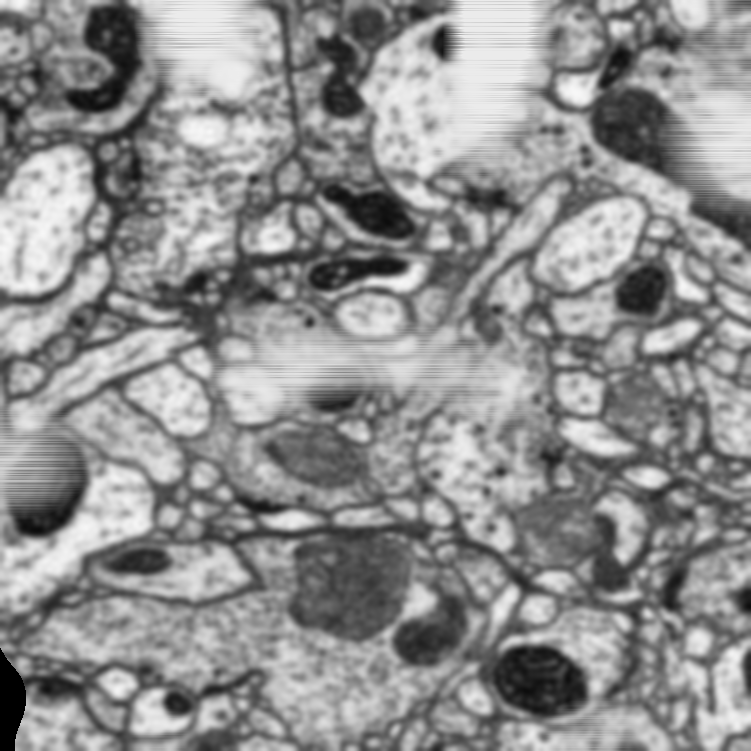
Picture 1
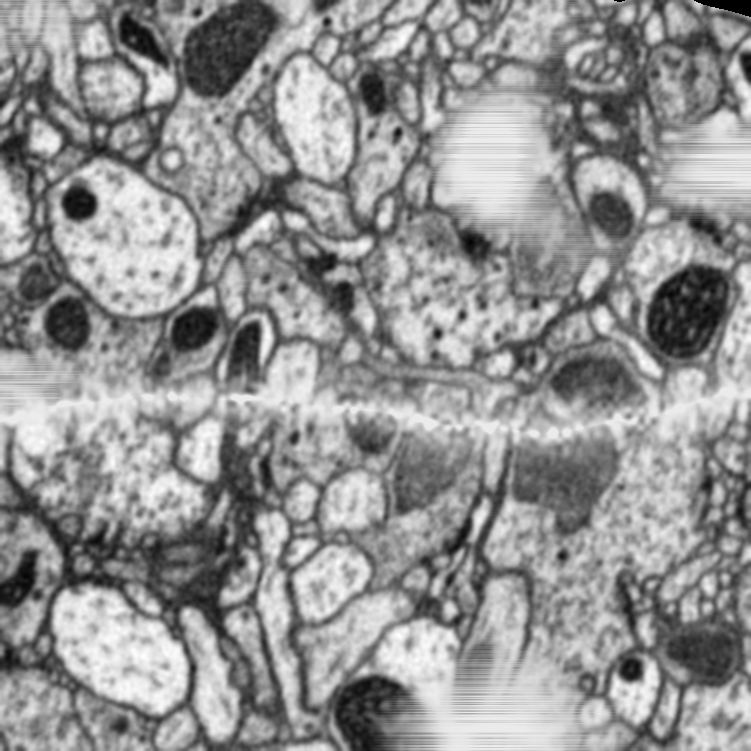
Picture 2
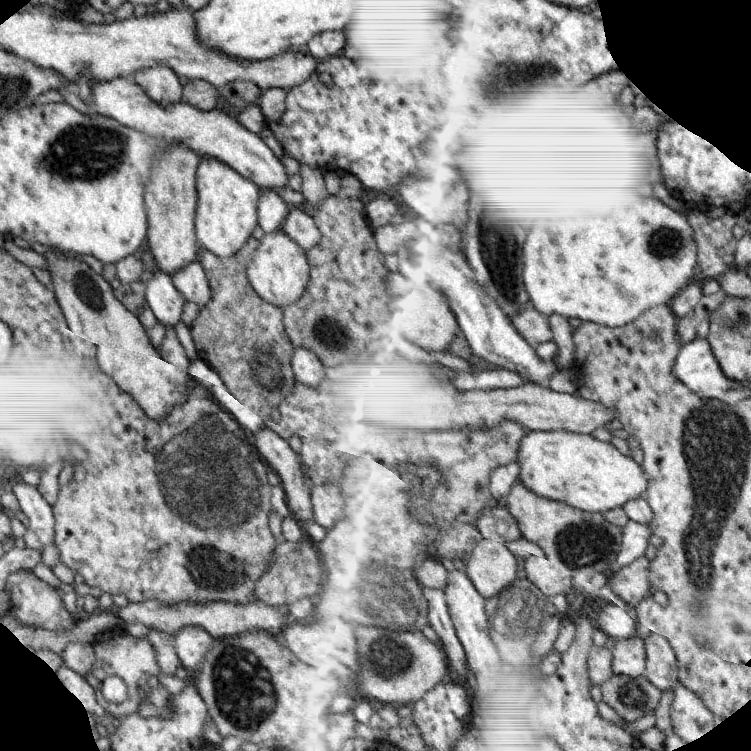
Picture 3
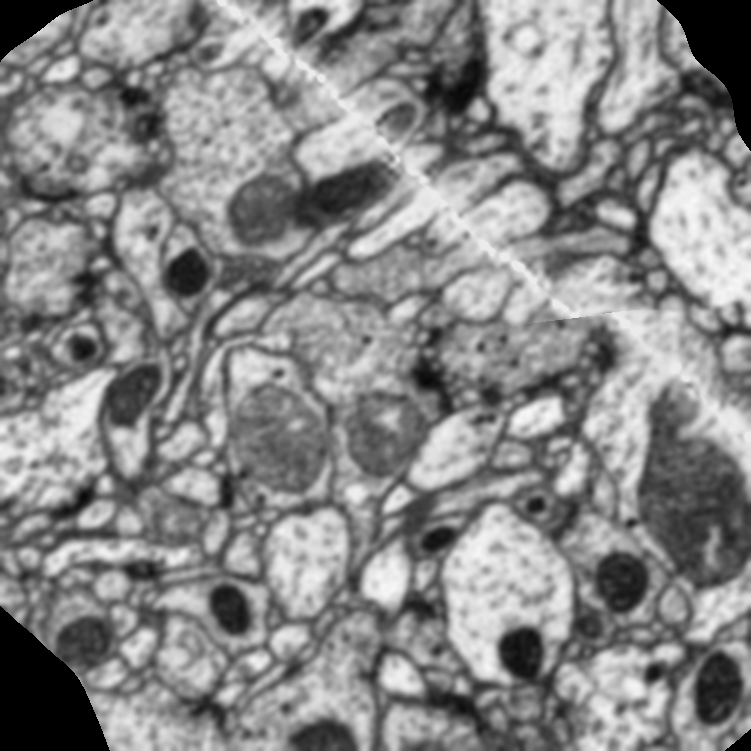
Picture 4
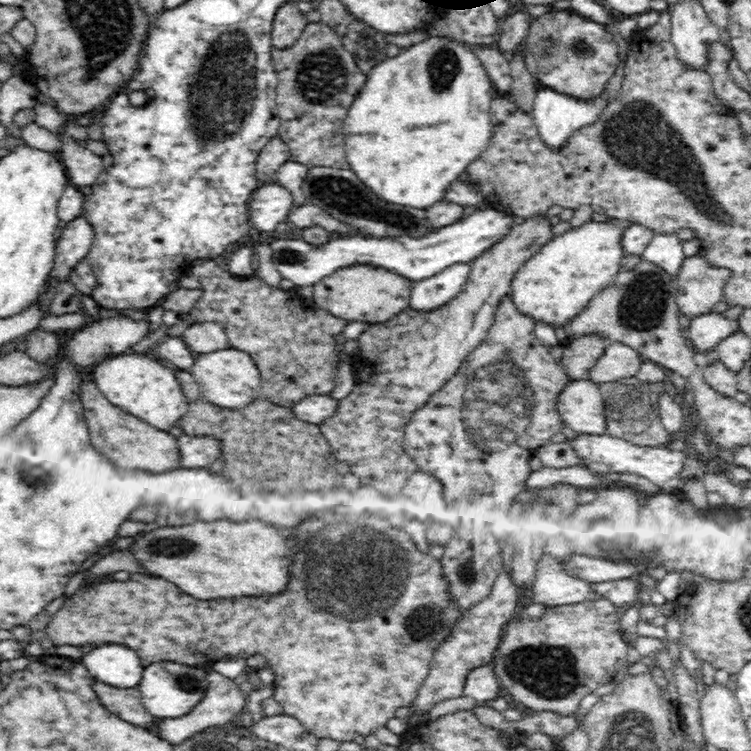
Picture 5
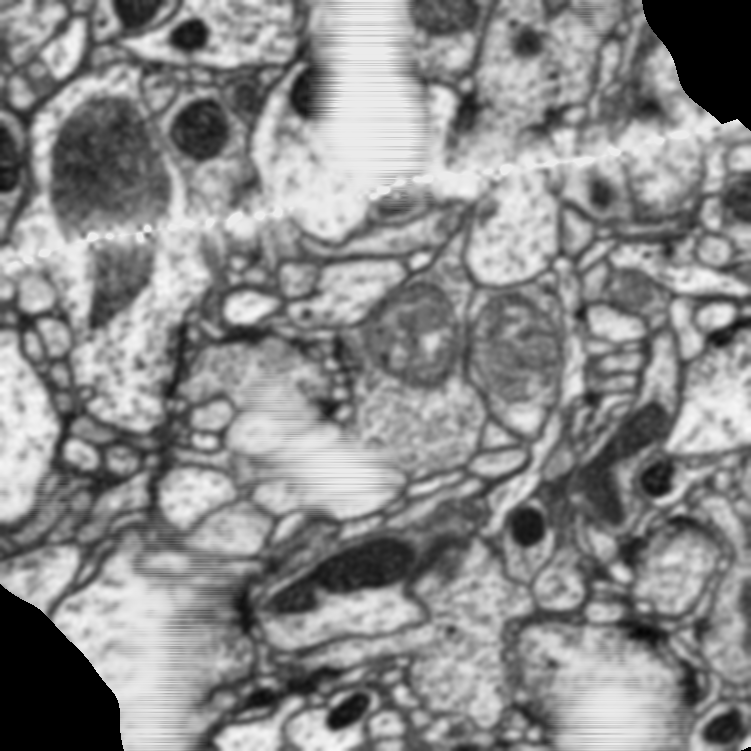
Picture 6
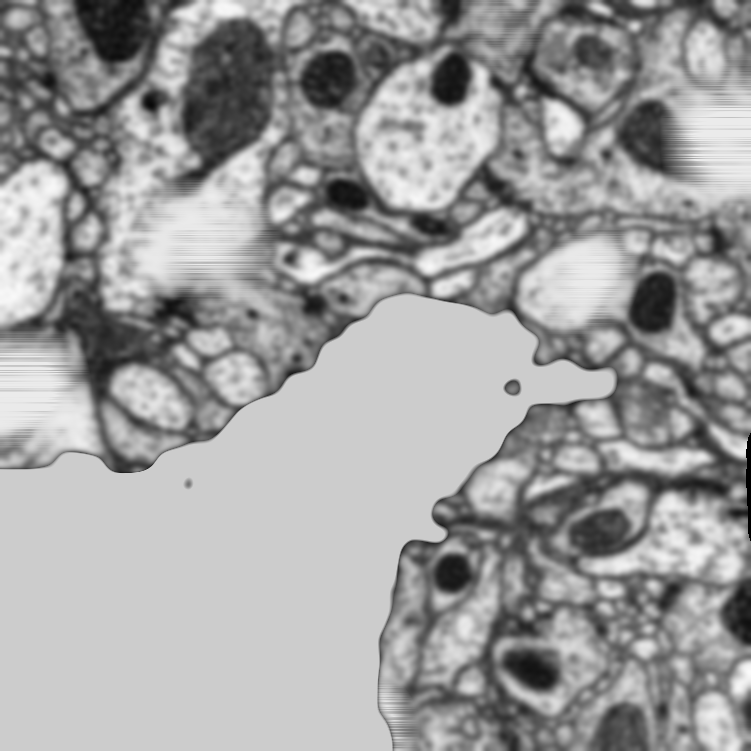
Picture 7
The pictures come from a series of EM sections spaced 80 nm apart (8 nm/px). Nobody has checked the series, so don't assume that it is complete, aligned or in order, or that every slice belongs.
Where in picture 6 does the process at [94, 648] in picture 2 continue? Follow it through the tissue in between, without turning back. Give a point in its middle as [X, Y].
[6, 408]

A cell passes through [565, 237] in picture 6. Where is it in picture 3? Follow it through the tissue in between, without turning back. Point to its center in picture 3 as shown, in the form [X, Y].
[496, 525]

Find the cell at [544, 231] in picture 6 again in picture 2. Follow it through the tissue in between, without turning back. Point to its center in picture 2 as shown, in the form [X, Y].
[314, 113]

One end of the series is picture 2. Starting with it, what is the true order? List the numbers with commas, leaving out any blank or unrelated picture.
2, 1, 3, 5, 7, 4, 6

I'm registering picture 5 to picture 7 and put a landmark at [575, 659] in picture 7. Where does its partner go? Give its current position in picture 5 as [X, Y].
[586, 661]

